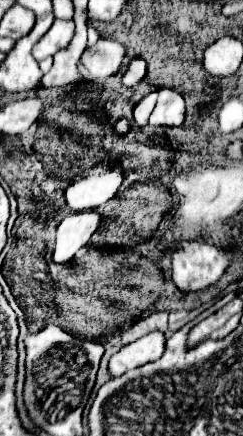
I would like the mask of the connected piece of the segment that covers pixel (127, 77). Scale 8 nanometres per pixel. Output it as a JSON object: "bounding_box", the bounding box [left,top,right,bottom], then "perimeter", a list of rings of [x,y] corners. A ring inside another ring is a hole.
{"bounding_box":[123,59,145,87],"perimeter":[[[133,59],[131,61],[131,65],[129,65],[129,69],[127,69],[127,73],[123,75],[123,83],[127,85],[127,87],[133,87],[137,81],[141,81],[143,79],[143,75],[145,75],[145,63],[137,63],[137,61],[141,61],[141,59]]]}

